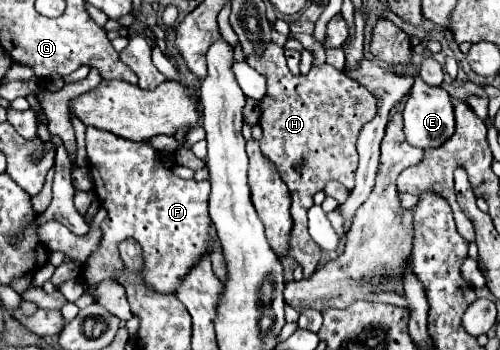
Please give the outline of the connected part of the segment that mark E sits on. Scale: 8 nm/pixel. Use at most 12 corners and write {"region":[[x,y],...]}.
{"region":[[416,76],[404,104],[406,142],[444,144],[454,106],[442,88]]}

